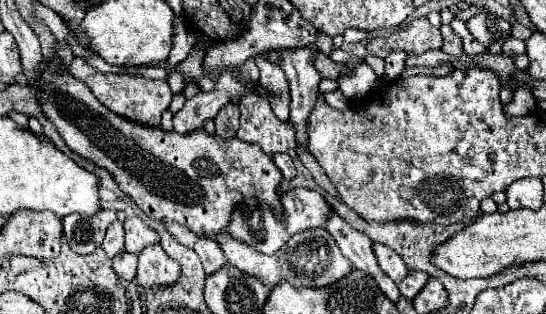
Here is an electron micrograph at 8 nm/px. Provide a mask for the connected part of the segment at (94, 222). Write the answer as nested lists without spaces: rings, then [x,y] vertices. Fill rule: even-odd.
[[[100,210],[92,218],[70,214],[64,218],[64,236],[76,254],[92,254],[100,248],[108,224],[116,220],[114,210]]]

